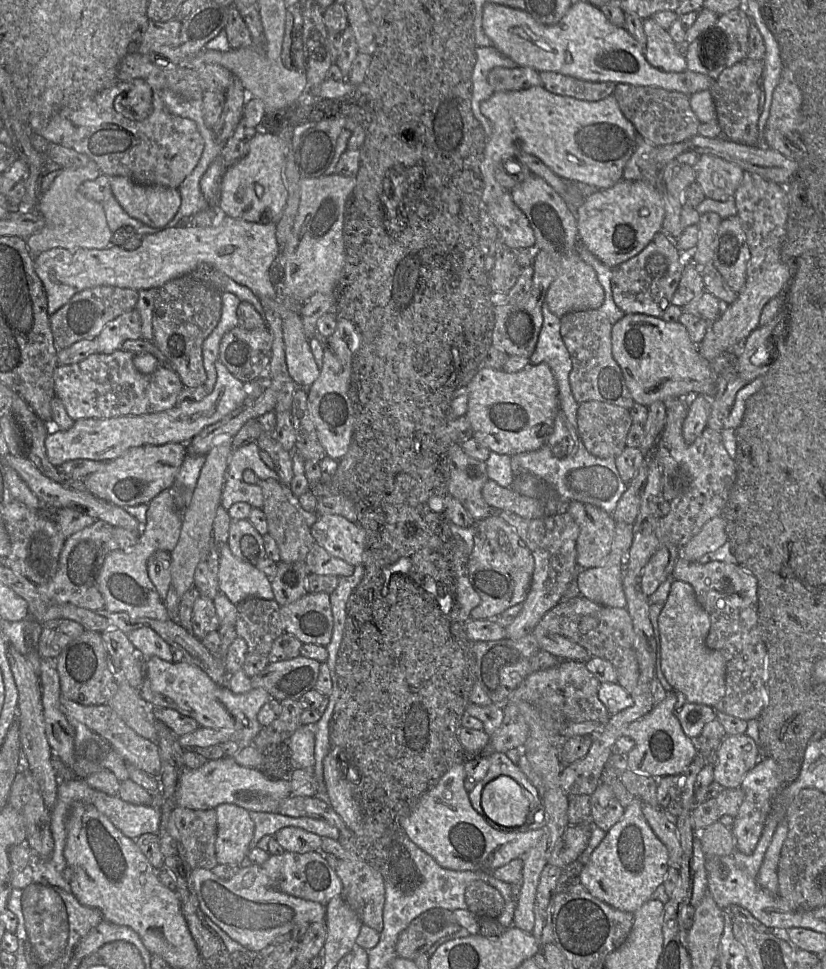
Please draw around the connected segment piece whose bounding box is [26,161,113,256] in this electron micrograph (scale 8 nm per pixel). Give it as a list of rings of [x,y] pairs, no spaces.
[[[94,161],[78,169],[60,169],[48,191],[40,196],[37,203],[37,212],[44,217],[45,226],[26,238],[27,247],[34,256],[55,248],[101,250],[113,247],[113,233],[107,224],[102,204],[87,199],[79,190],[82,183],[95,180],[100,175],[104,174]]]

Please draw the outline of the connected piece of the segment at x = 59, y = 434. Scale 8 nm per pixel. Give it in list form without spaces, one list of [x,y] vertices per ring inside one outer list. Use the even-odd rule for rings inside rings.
[[[221,361],[215,363],[217,380],[212,393],[199,402],[173,407],[163,412],[106,419],[80,419],[67,431],[50,428],[45,439],[48,461],[55,467],[75,459],[109,462],[127,450],[144,445],[167,443],[187,444],[204,428],[212,425],[239,408],[247,397],[247,385],[236,379]]]

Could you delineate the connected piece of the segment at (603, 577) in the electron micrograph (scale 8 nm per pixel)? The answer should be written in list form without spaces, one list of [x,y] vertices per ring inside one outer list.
[[[616,523],[612,549],[605,563],[593,569],[582,569],[577,575],[580,595],[597,604],[626,608],[623,574],[633,542],[633,524]]]

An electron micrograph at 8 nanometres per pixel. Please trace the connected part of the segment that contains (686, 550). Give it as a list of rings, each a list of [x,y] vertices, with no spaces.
[[[717,516],[708,521],[682,549],[680,556],[688,561],[699,561],[705,554],[716,551],[728,541],[726,521]]]

